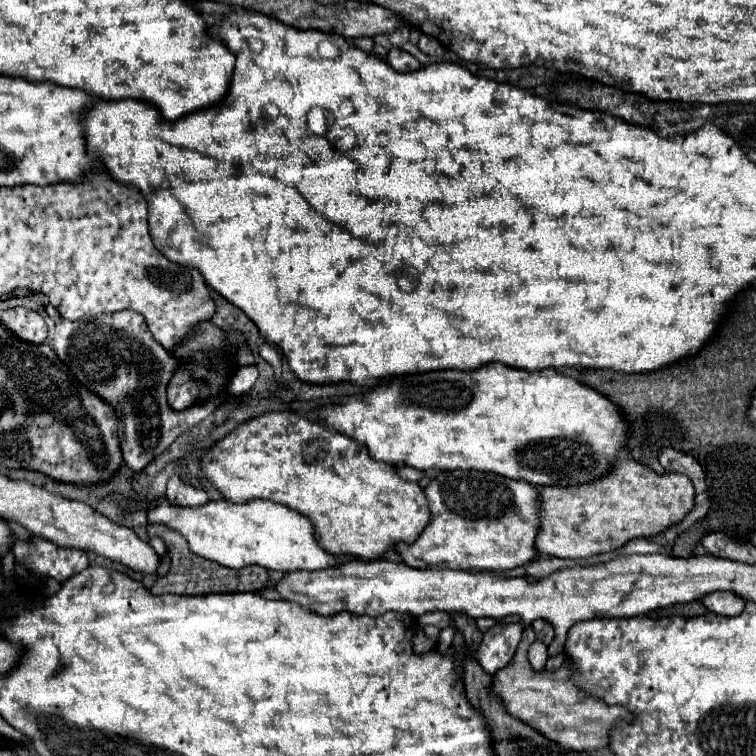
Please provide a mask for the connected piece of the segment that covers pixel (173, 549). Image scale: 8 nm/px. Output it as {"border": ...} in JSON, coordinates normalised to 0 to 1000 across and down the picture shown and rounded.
{"border":[[[196,693],[196,709],[198,712],[204,712],[204,709],[214,712],[220,725],[222,725],[222,733],[228,738],[225,757],[217,765],[206,767],[204,775],[198,778],[198,783],[206,788],[212,788],[212,786],[257,788],[257,786],[278,786],[278,783],[304,786],[304,783],[341,783],[341,780],[354,778],[354,770],[357,770],[354,754],[349,754],[344,749],[325,749],[320,754],[304,754],[304,751],[296,751],[286,743],[265,738],[257,730],[251,730],[246,712],[238,704],[230,704],[228,698],[220,698],[217,693]]]}

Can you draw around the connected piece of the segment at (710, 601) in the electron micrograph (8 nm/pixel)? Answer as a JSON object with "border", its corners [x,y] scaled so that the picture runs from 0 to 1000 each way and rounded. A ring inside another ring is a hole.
{"border":[[[942,783],[934,786],[929,791],[929,799],[944,810],[944,812],[955,812],[955,815],[971,815],[979,812],[984,807],[984,794],[968,783]]]}

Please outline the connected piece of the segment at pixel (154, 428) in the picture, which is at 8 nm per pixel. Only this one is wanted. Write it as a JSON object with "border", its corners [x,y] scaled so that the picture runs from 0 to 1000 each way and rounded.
{"border":[[[156,410],[156,413],[143,413],[135,418],[122,418],[122,421],[108,421],[108,423],[85,423],[82,421],[74,426],[69,458],[77,468],[77,474],[101,492],[103,503],[116,516],[122,516],[124,521],[130,521],[132,526],[146,532],[153,542],[161,542],[159,545],[159,587],[161,587],[164,611],[169,619],[175,619],[175,624],[190,622],[206,603],[212,603],[217,595],[222,595],[222,590],[238,574],[249,571],[254,563],[267,558],[299,529],[299,524],[291,519],[288,524],[272,529],[272,534],[259,534],[251,542],[230,545],[220,532],[220,511],[222,511],[230,489],[238,484],[238,476],[225,471],[204,450],[190,418],[177,410]]]}

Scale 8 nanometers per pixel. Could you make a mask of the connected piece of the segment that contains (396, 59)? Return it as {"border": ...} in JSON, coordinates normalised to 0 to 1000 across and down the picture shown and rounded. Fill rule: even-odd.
{"border":[[[519,63],[513,69],[513,82],[526,95],[545,95],[545,93],[553,93],[556,90],[556,82],[545,71],[540,71],[540,69],[529,66],[529,63]]]}

